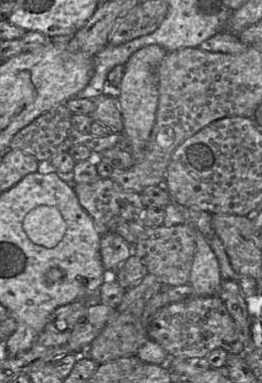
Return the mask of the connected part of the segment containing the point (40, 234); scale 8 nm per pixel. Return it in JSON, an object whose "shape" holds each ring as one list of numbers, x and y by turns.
{"shape":[[40,205,25,216,23,229,34,244,53,248,65,235,67,224,58,208]]}

